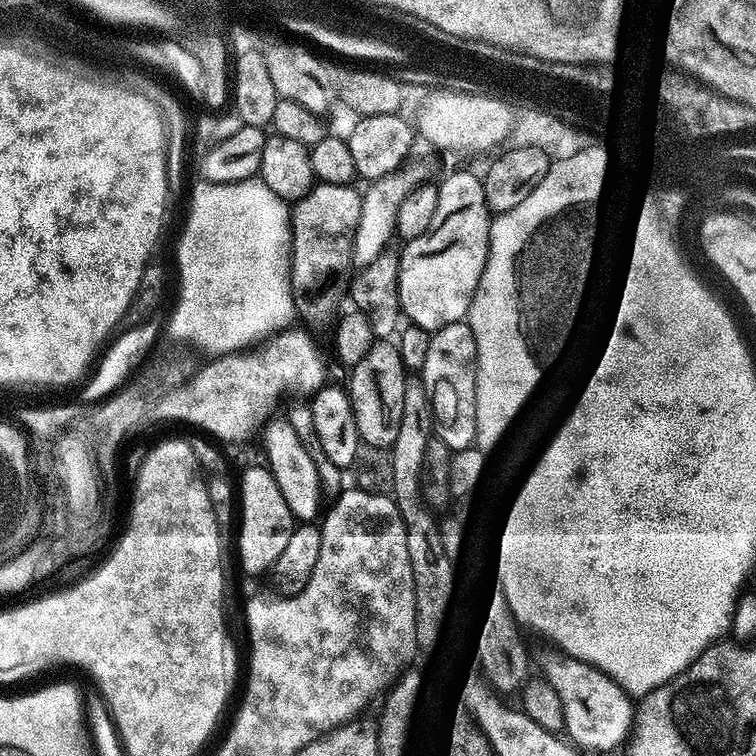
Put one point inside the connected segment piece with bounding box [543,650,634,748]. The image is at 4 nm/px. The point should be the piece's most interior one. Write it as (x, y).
(608, 712)

